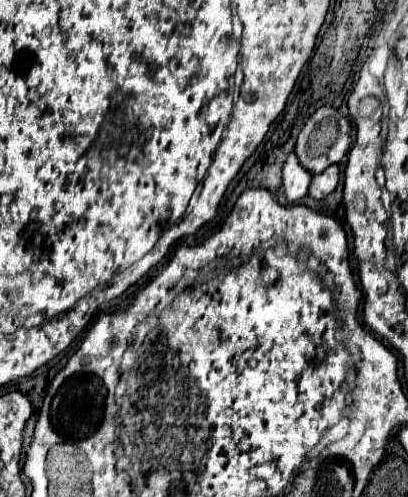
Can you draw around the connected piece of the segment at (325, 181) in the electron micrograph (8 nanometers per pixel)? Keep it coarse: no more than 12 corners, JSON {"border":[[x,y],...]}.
{"border":[[339,165],[313,175],[307,195],[325,199],[339,183]]}

